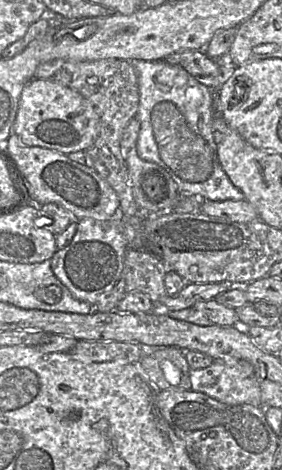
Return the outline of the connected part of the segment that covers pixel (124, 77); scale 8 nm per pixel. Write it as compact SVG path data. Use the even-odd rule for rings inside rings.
M56 59L40 64L35 79L46 79L66 86L86 98L98 114L100 127L94 144L84 151L85 165L95 170L115 191L120 214L138 214L138 206L132 194L126 162L121 153L121 137L127 123L136 115L139 106L139 84L130 61L96 60L72 61Z

